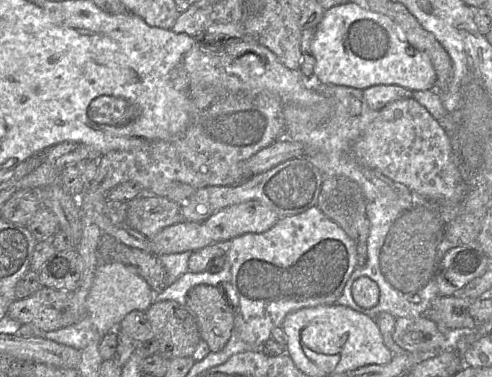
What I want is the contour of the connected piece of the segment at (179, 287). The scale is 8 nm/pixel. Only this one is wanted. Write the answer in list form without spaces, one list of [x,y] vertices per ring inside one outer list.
[[[227,259],[222,270],[217,273],[211,273],[207,270],[199,273],[187,271],[173,284],[167,285],[155,293],[155,301],[173,300],[185,305],[187,293],[196,285],[207,284],[218,287],[221,283],[231,282],[231,279],[231,265]]]

